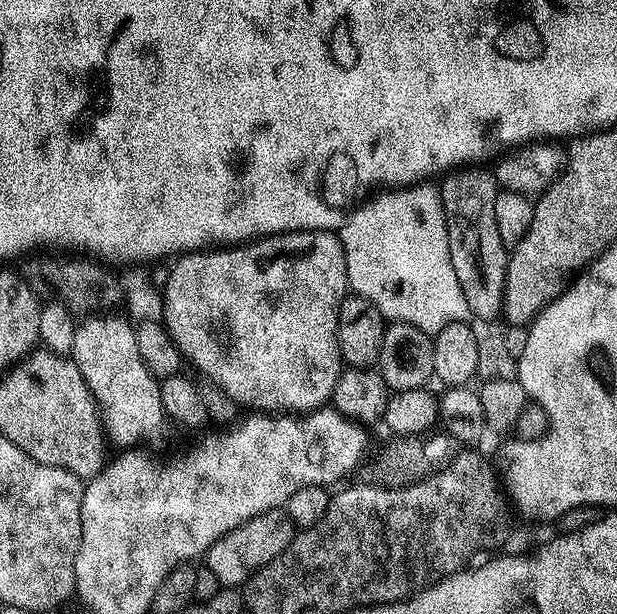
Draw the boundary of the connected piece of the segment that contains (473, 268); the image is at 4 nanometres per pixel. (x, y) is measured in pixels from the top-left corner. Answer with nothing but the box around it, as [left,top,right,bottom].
[440,165,508,320]

